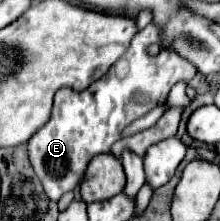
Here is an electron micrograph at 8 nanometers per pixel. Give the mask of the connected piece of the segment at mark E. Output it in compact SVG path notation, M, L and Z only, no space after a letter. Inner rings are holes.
M153 23L147 25L131 39L129 49L101 79L83 91L61 87L55 93L49 121L27 141L33 171L53 201L79 185L93 155L109 153L113 143L121 139L121 133L127 125L149 113L153 107L163 105L177 81L189 83L197 73L191 61L179 57L171 49L161 49L159 55L151 57L147 53L147 47L151 43L157 43L159 37L159 27Z

